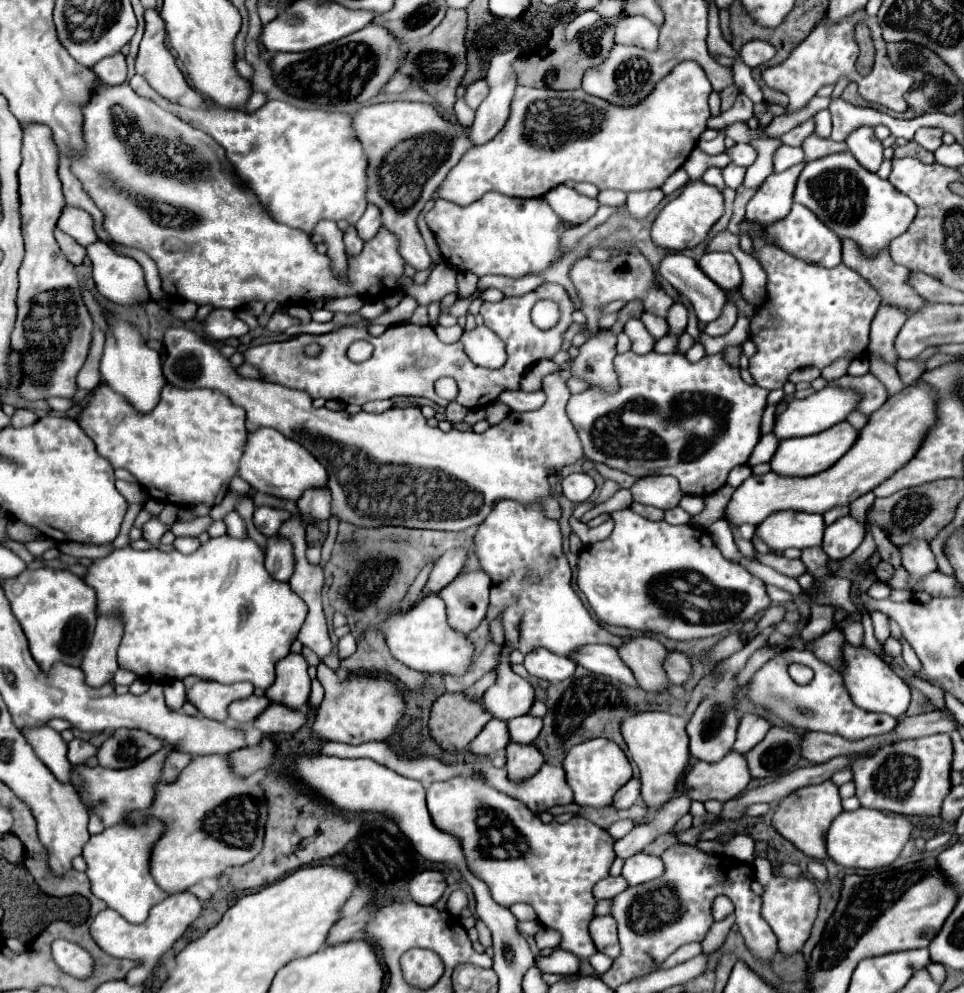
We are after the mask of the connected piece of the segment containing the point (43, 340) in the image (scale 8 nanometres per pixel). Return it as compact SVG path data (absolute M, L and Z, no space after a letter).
M26 124L22 134L22 166L18 170L18 180L26 254L18 270L18 318L12 332L12 350L22 354L22 368L26 374L20 396L26 400L48 400L52 396L74 398L78 392L76 374L86 362L94 322L82 300L74 266L64 258L54 240L54 226L64 208L64 196L56 172L60 156L52 140L52 130L44 124Z

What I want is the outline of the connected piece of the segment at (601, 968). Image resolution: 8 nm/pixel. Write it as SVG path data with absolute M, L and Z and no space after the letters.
M594 954L592 958L590 958L590 964L592 964L592 968L596 970L596 974L604 974L610 966L612 966L612 958L608 958L608 956L604 956L604 954Z

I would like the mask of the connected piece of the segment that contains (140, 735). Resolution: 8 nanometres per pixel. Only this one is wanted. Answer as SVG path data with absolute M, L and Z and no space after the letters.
M116 730L98 750L98 764L112 770L132 768L156 754L164 744L144 730Z

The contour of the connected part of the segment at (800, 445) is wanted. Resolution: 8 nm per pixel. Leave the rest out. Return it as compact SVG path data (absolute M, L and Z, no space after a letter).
M840 422L828 428L828 432L820 432L820 436L804 436L800 440L782 440L778 444L776 454L770 460L770 468L780 476L812 476L812 474L824 472L850 450L856 436L858 432L848 422Z

